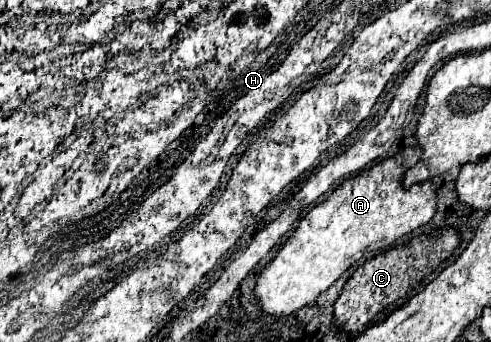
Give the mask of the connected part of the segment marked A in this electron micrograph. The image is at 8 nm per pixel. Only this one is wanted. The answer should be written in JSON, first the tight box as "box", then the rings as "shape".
{"box":[253,147,435,317],"shape":[[[409,147],[403,153],[397,153],[395,157],[389,157],[377,165],[373,165],[367,171],[361,171],[359,175],[347,179],[343,185],[339,185],[323,203],[315,205],[301,221],[299,227],[293,231],[293,235],[281,245],[281,249],[277,251],[277,255],[261,269],[257,281],[255,281],[255,289],[253,289],[253,297],[259,305],[259,311],[265,315],[273,315],[273,317],[285,317],[295,313],[297,309],[313,303],[319,293],[323,293],[327,287],[331,287],[339,275],[353,265],[355,261],[359,261],[363,255],[371,253],[371,251],[379,251],[389,247],[395,239],[399,239],[401,235],[411,233],[413,229],[427,225],[431,221],[431,217],[435,215],[435,189],[429,181],[413,185],[409,189],[401,187],[401,177],[407,171],[407,167],[411,167],[413,163],[417,163],[421,151],[417,147]]]}

